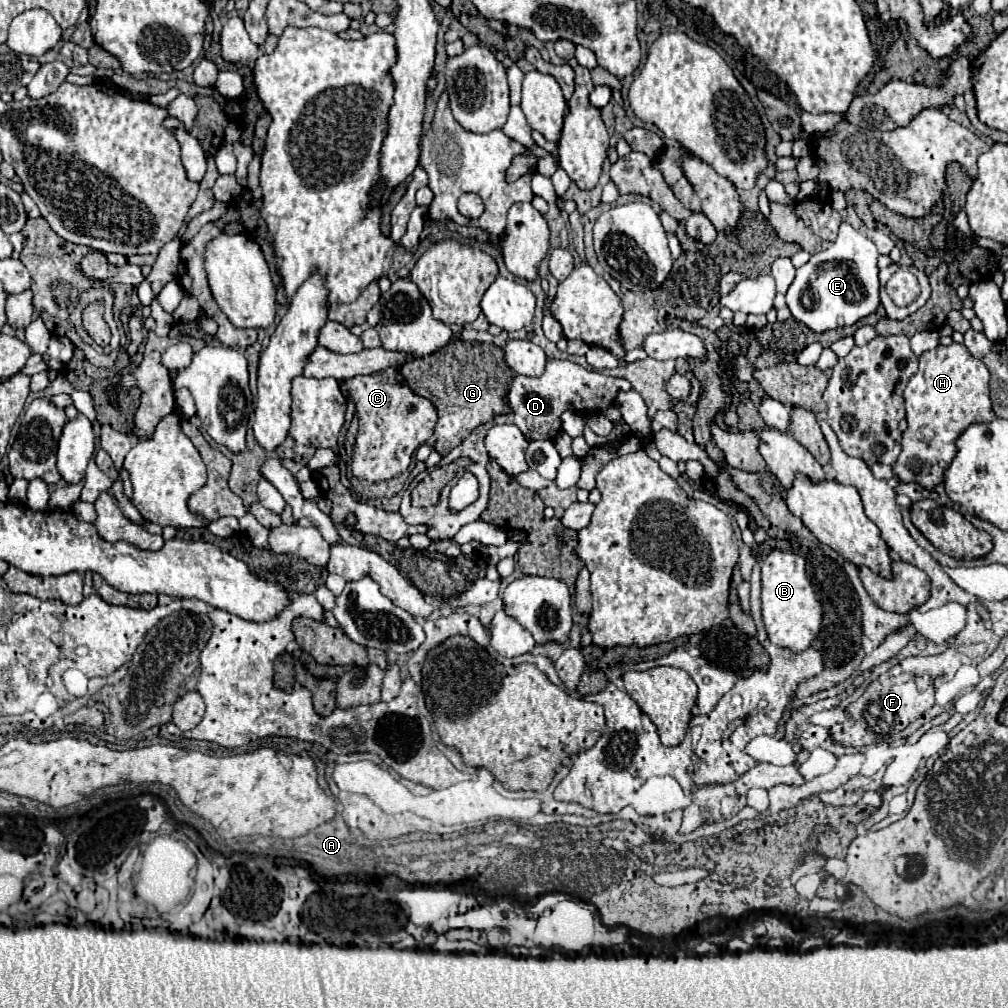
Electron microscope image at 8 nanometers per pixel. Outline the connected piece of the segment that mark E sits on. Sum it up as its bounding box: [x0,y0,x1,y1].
[786,224,880,332]

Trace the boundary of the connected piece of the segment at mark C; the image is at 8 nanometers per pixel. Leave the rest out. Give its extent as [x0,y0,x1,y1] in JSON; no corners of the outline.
[340,370,438,482]

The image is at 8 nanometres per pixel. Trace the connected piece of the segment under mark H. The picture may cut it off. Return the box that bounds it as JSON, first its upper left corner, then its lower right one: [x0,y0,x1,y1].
[892,342,996,490]

